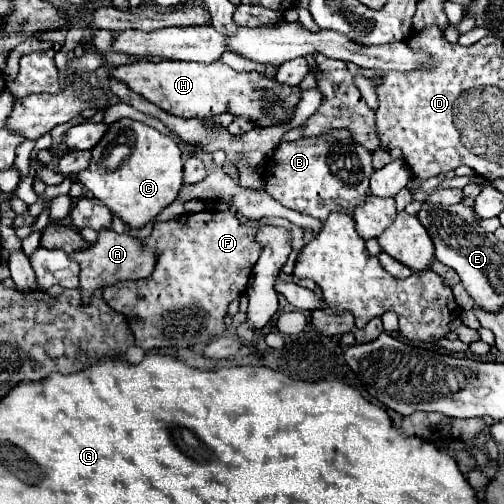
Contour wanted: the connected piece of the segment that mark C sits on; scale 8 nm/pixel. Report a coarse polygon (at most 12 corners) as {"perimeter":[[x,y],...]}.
{"perimeter":[[118,119],[78,179],[130,227],[178,197],[172,137]]}

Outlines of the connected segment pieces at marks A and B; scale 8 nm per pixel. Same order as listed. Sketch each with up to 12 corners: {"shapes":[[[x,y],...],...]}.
{"shapes":[[[100,229],[70,253],[84,301],[106,283],[144,279],[158,253],[140,239]],[[350,131],[282,141],[268,193],[324,221],[364,201],[372,153]]]}

